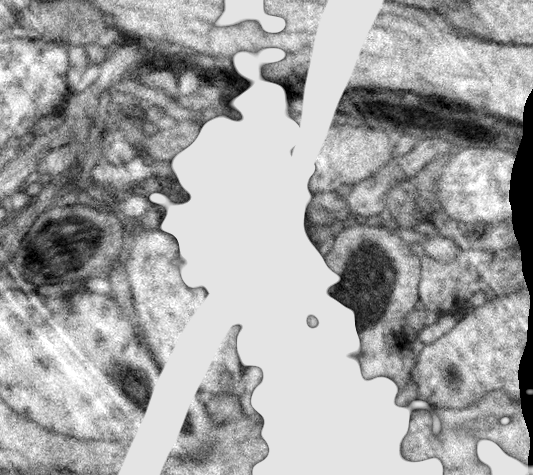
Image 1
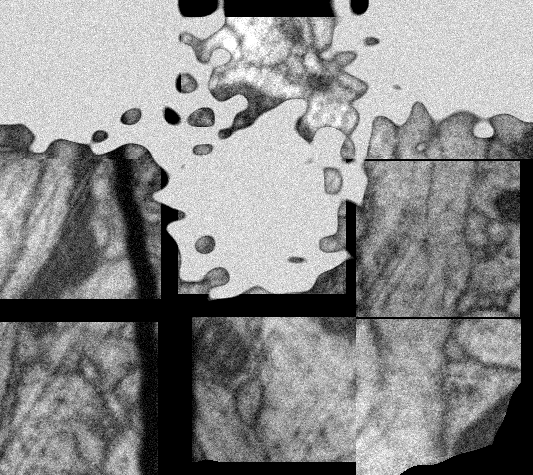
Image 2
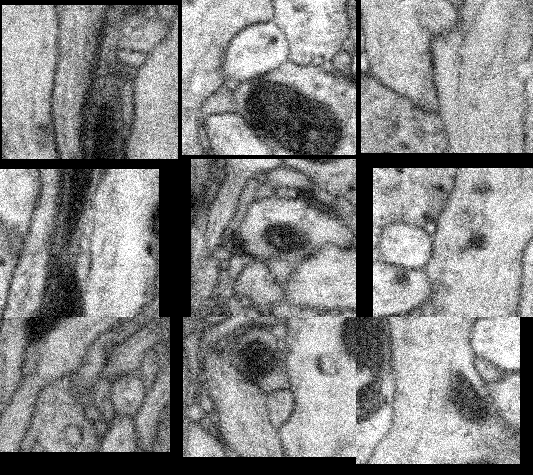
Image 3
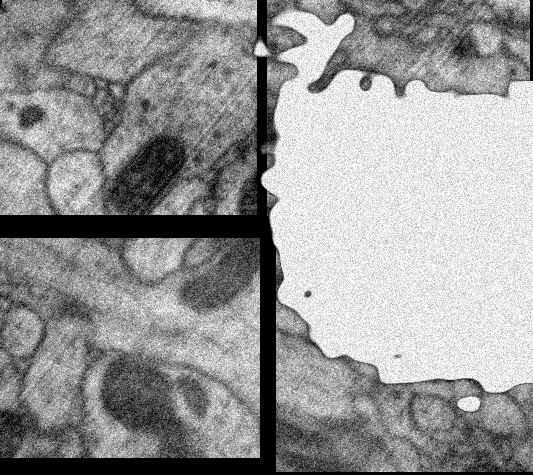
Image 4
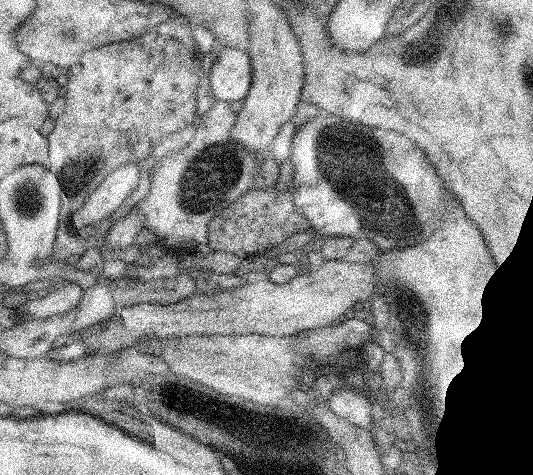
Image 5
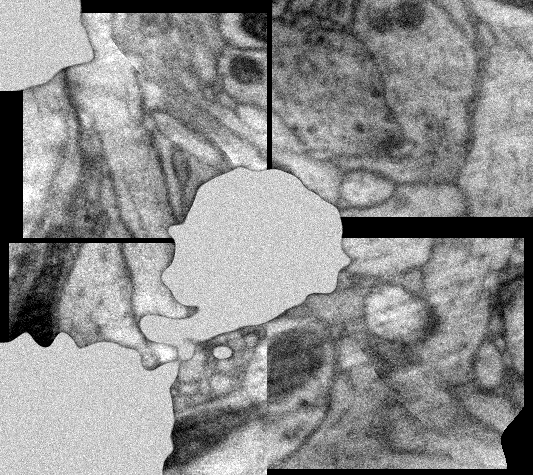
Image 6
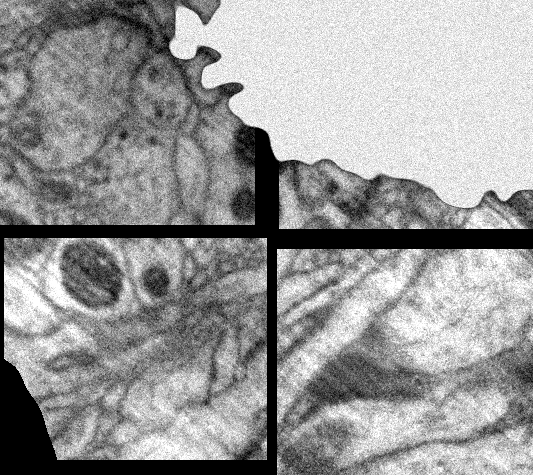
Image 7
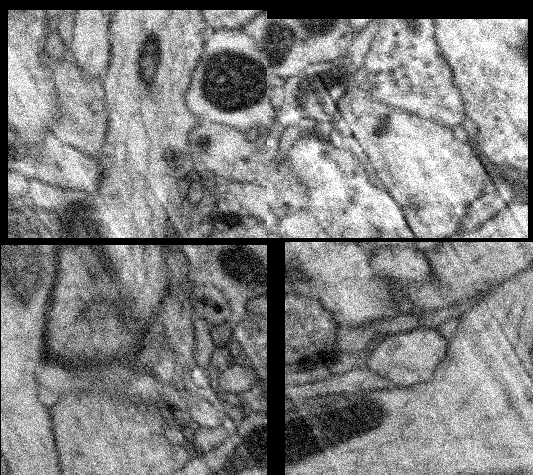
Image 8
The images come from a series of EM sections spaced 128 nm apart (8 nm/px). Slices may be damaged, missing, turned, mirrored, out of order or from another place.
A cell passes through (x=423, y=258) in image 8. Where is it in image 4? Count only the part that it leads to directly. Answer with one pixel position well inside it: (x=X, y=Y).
(x=21, y=335)

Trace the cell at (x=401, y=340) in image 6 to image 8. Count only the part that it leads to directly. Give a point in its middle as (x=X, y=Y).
(x=409, y=359)

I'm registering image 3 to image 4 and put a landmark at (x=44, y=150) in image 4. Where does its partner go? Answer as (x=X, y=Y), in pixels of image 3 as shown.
(x=286, y=12)

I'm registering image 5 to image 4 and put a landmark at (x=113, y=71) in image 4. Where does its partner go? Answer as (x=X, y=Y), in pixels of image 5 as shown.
(x=56, y=59)

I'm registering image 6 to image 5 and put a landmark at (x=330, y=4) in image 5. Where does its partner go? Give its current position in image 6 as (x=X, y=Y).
(x=426, y=291)

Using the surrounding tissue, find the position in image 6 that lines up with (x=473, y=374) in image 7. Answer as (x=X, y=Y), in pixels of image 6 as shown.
(x=43, y=332)

